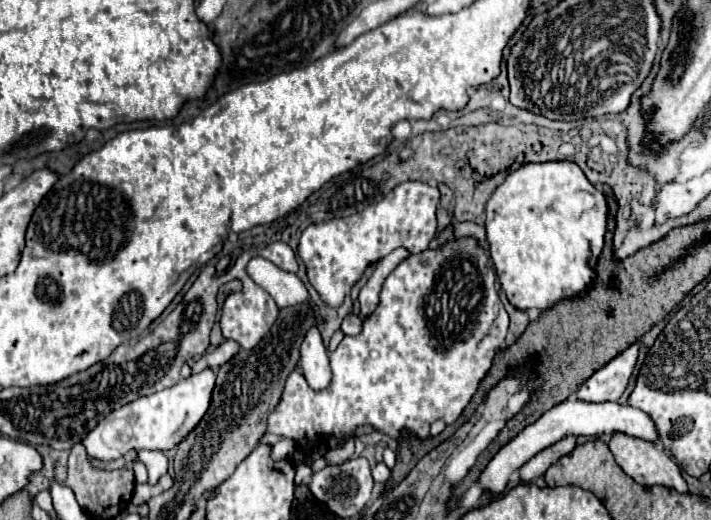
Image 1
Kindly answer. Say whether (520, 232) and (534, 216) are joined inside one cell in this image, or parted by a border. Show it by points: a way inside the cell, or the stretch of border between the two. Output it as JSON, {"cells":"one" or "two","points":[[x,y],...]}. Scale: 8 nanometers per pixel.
{"cells":"one","points":[[522,227]]}

